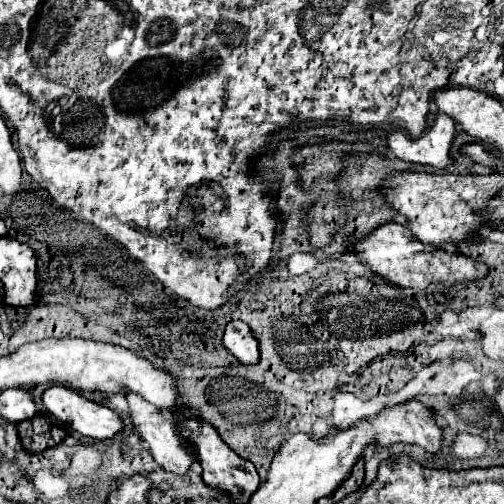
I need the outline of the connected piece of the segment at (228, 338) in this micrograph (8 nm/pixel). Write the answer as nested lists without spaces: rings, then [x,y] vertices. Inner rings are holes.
[[[230,320],[224,332],[224,346],[244,364],[258,364],[258,340],[252,336],[250,326],[242,320]]]

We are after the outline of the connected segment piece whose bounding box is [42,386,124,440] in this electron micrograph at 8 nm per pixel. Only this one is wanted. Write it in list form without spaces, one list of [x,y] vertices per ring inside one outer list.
[[[68,386],[48,388],[42,394],[42,402],[60,422],[88,438],[114,438],[124,428],[122,418],[114,410],[86,400],[82,394]]]

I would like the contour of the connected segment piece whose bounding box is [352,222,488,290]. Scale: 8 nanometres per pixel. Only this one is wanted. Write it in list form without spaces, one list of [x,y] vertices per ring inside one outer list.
[[[390,222],[382,228],[378,226],[374,234],[370,234],[364,240],[356,240],[352,246],[354,246],[354,252],[362,260],[366,260],[374,272],[378,272],[380,276],[384,276],[386,280],[402,288],[424,290],[428,288],[428,284],[444,284],[450,288],[458,282],[472,282],[478,278],[486,278],[488,274],[488,266],[484,266],[482,262],[476,262],[464,254],[436,250],[434,246],[428,246],[428,244],[424,246],[422,242],[418,242],[418,238],[412,236],[408,228],[396,222]]]

